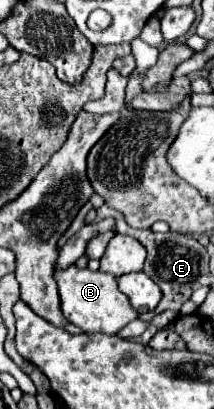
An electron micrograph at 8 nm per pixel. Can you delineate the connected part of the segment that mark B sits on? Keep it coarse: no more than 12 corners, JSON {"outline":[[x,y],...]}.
{"outline":[[55,273],[61,311],[83,333],[137,319],[113,275]]}

